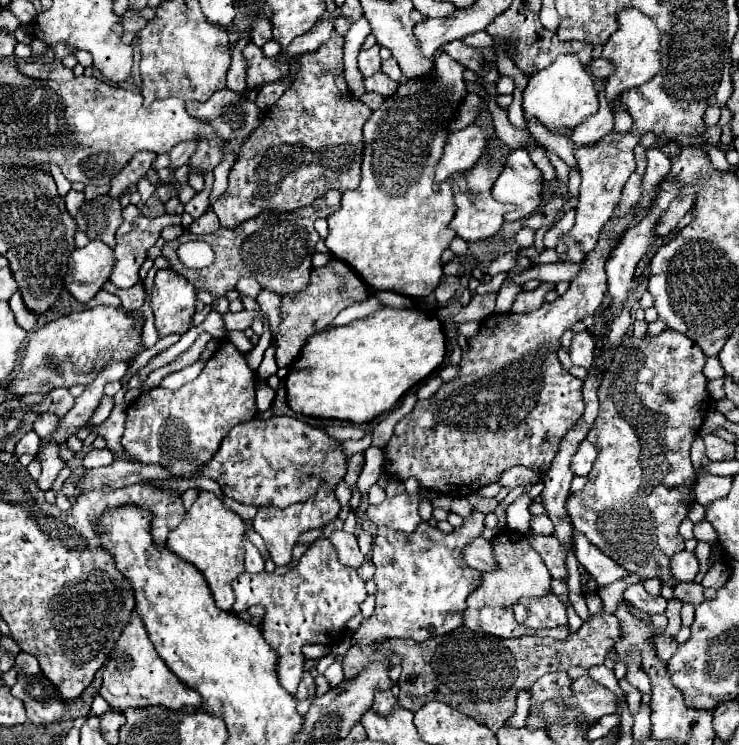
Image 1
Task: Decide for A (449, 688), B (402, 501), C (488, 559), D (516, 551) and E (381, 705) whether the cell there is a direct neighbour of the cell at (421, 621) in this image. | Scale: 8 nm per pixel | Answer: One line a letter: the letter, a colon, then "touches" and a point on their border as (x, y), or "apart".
A: touches (405, 638)
B: touches (400, 531)
C: touches (464, 556)
D: touches (468, 596)
E: apart

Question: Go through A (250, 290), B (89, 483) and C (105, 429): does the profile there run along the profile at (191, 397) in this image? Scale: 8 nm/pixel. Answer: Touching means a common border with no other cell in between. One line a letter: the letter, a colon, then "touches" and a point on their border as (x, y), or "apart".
A: apart
B: touches (152, 463)
C: touches (123, 433)

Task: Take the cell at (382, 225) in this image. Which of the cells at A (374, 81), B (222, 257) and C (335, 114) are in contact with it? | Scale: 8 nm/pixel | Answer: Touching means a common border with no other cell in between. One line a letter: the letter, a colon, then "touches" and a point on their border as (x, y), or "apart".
A: touches (394, 92)
B: touches (337, 209)
C: touches (362, 158)

